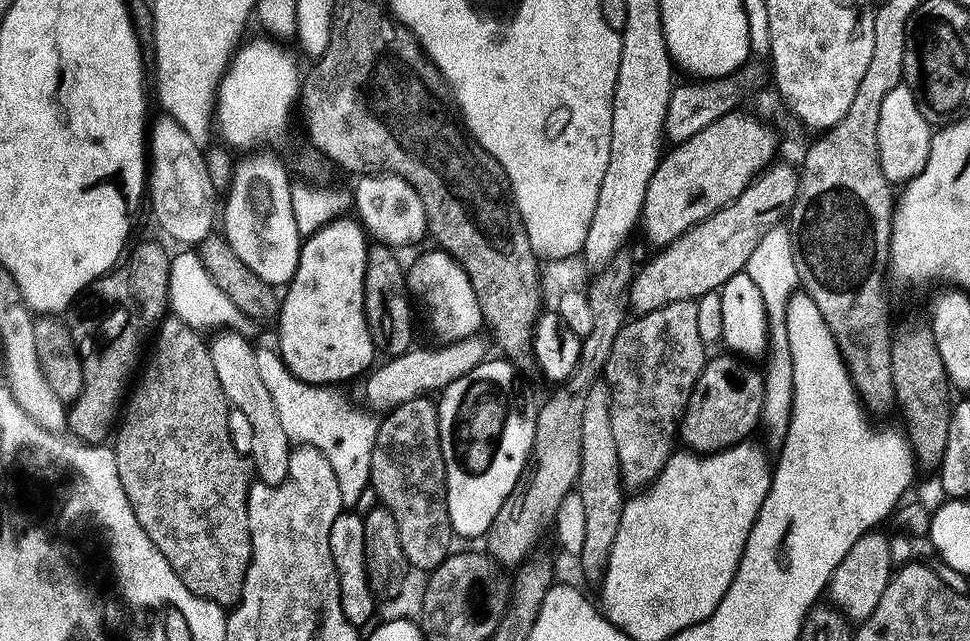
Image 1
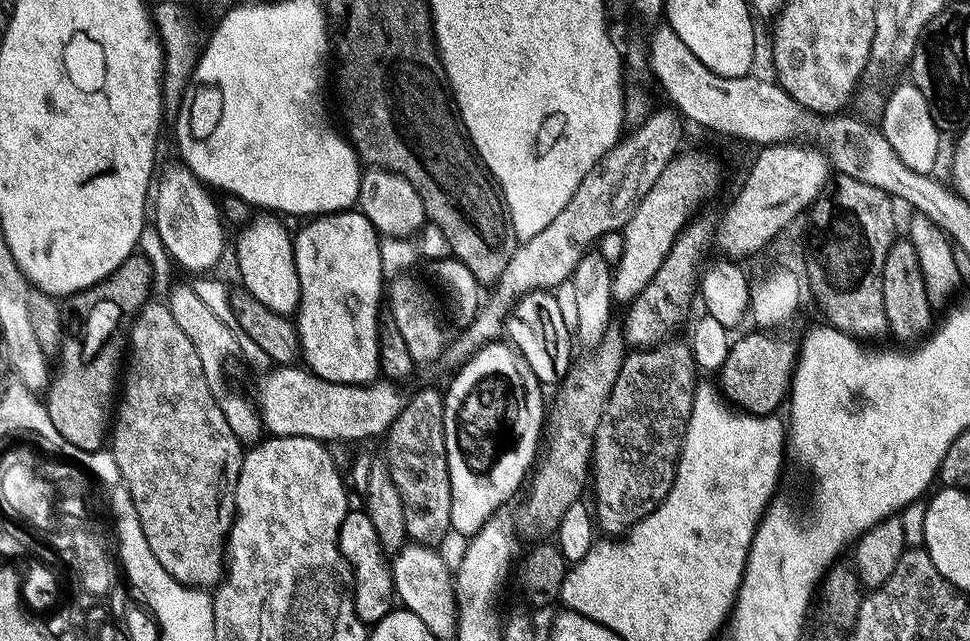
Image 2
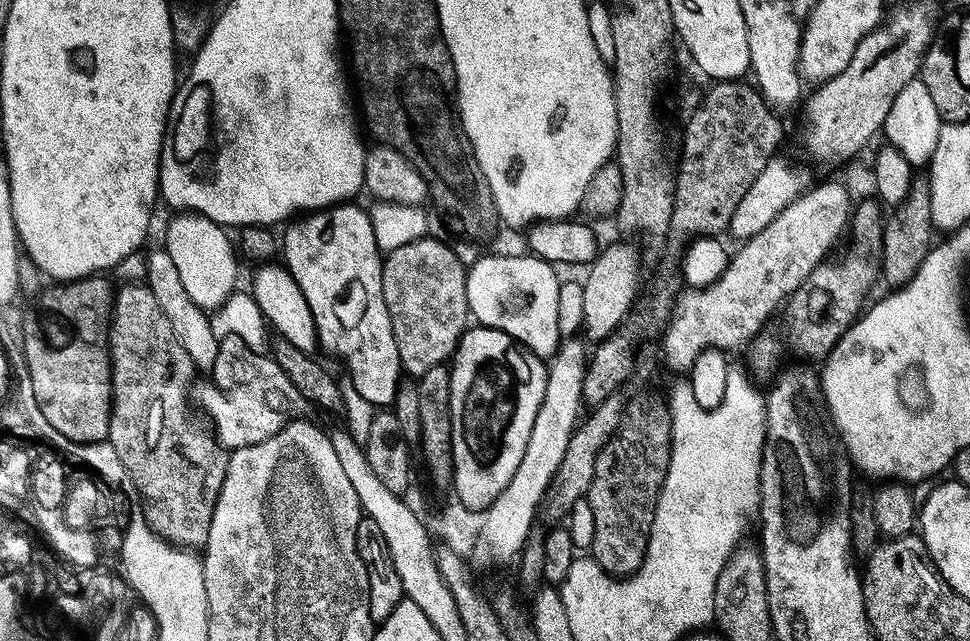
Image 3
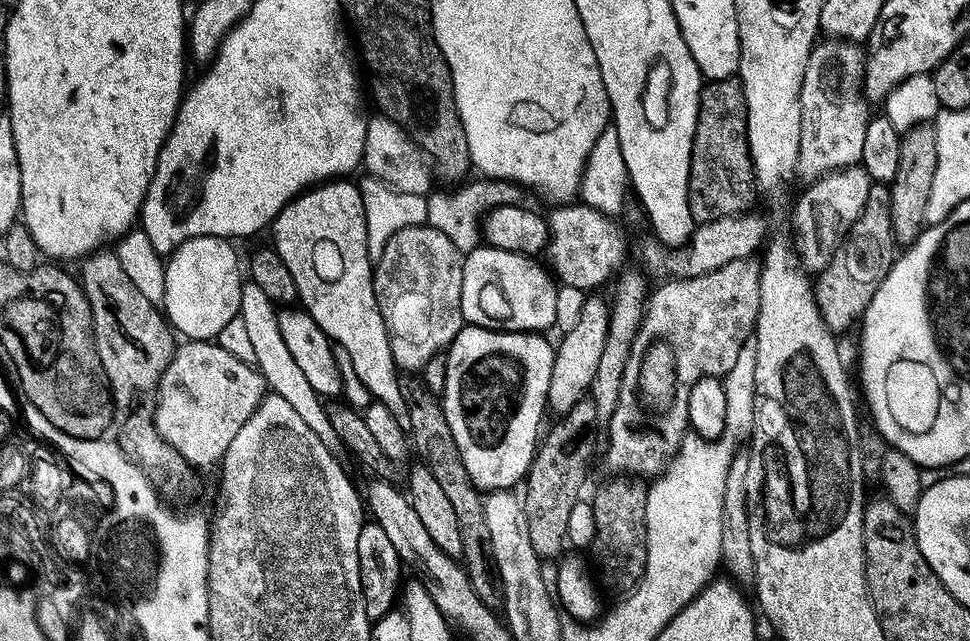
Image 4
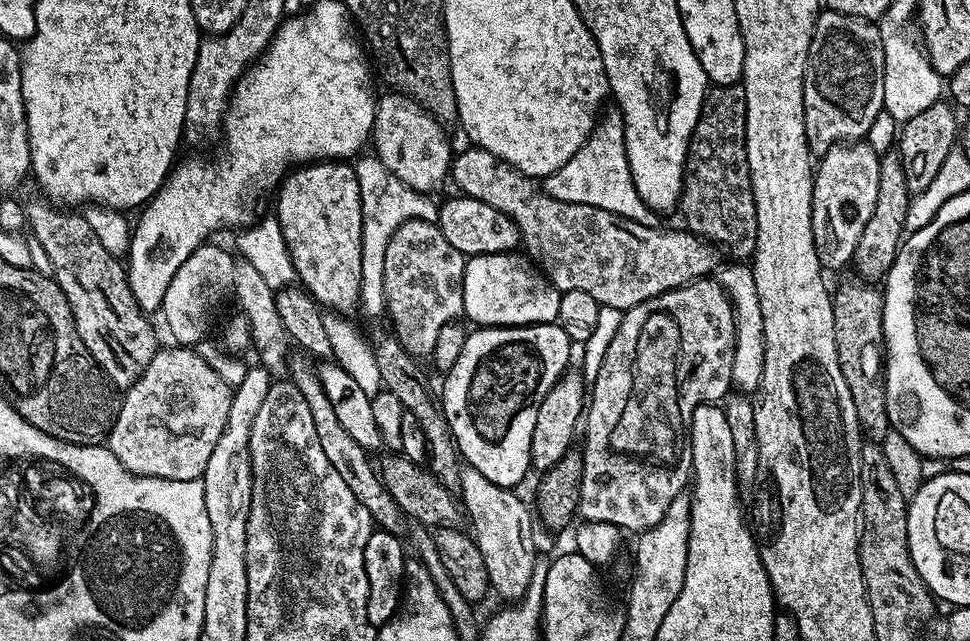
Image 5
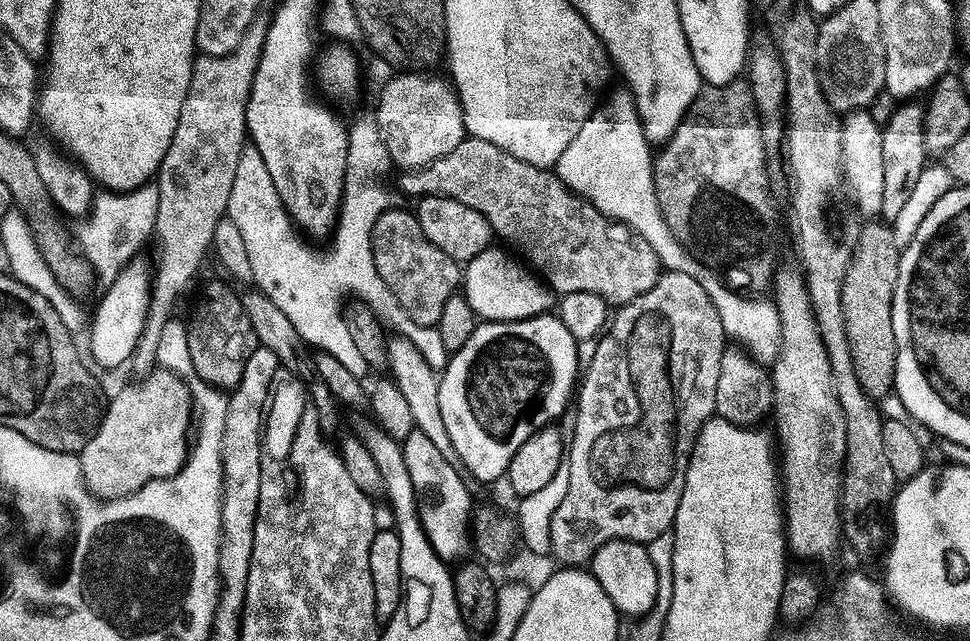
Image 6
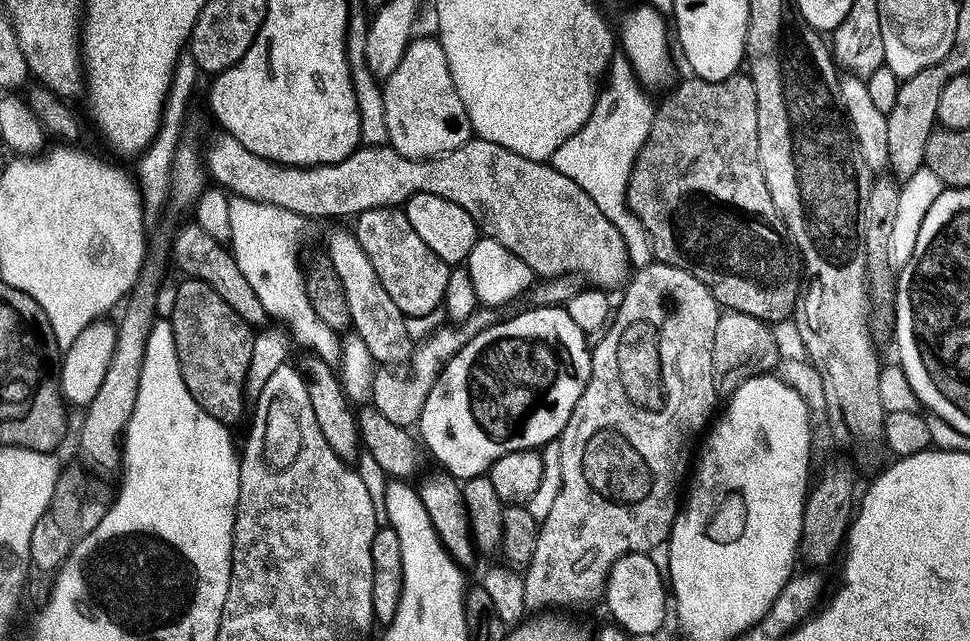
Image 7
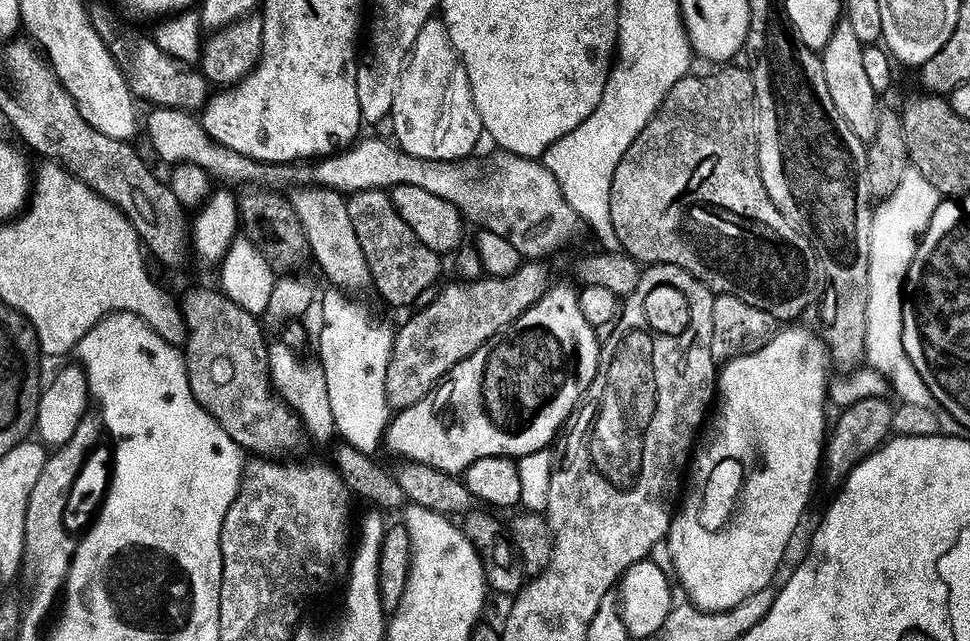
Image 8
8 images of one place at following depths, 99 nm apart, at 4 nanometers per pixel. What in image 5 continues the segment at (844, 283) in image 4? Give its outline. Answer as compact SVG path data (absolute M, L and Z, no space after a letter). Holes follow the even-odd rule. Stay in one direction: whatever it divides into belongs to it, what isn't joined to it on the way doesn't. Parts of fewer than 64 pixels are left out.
M891 150L880 156L880 177L878 178L878 199L874 202L874 214L866 222L862 236L858 238L854 265L861 277L869 282L883 279L892 264L896 261L896 254L900 251L902 237L905 235L904 223L908 217L910 193L906 186L906 174L900 161L899 151Z

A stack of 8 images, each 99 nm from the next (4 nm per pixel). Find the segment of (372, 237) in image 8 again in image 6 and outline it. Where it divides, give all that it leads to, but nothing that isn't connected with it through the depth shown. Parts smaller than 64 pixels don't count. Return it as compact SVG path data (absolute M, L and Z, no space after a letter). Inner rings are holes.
M393 206L382 213L376 223L372 249L378 274L398 298L400 305L410 314L415 324L434 326L442 318L446 298L457 295L462 284L462 268L457 260L440 250L423 233L415 211Z

